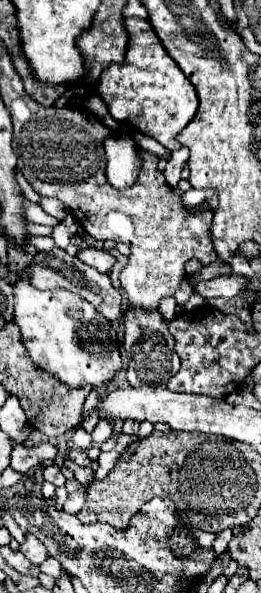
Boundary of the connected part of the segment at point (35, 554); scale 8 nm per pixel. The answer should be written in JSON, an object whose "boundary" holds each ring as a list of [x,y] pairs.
{"boundary":[[[25,534],[25,542],[21,544],[19,550],[21,550],[23,556],[25,556],[27,560],[31,560],[35,566],[41,566],[41,564],[49,558],[47,548],[43,546],[43,542],[41,542],[35,534]]]}

